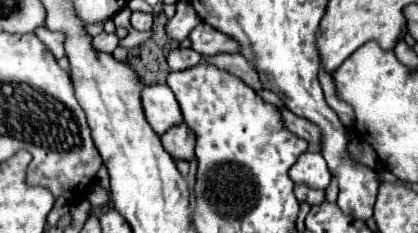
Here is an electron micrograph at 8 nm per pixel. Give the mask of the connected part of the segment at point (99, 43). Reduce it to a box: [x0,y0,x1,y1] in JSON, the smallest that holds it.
[92,32,118,54]

